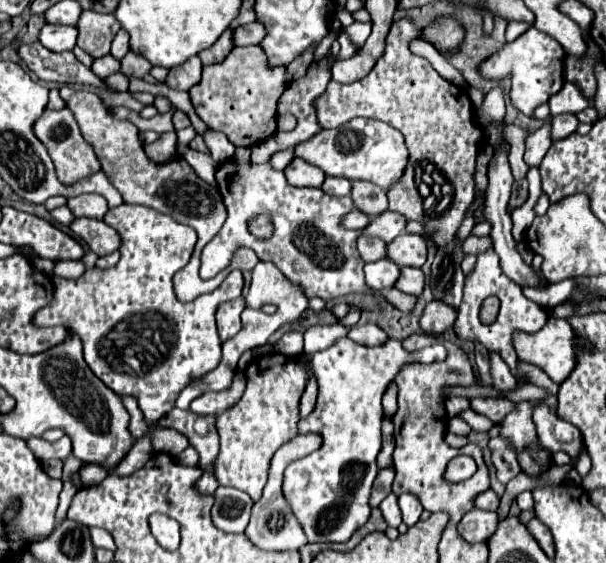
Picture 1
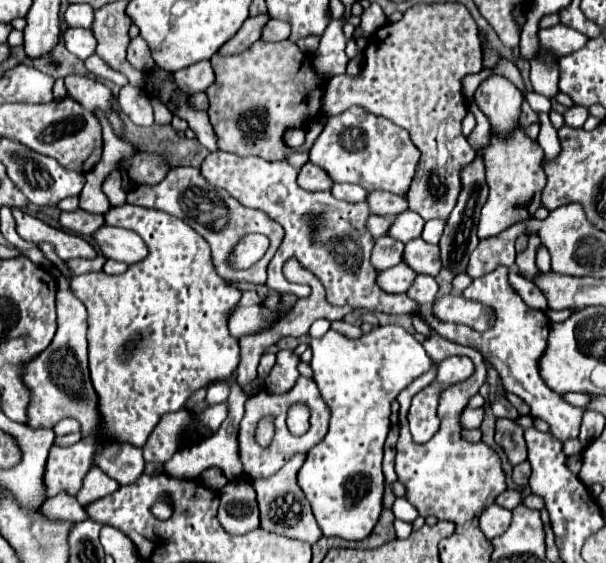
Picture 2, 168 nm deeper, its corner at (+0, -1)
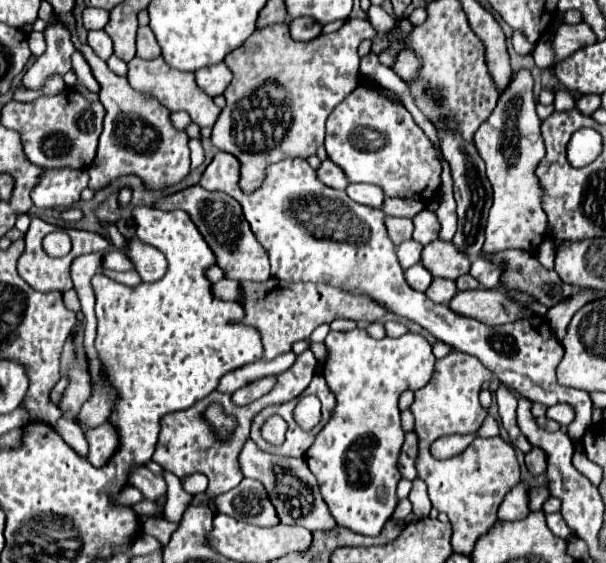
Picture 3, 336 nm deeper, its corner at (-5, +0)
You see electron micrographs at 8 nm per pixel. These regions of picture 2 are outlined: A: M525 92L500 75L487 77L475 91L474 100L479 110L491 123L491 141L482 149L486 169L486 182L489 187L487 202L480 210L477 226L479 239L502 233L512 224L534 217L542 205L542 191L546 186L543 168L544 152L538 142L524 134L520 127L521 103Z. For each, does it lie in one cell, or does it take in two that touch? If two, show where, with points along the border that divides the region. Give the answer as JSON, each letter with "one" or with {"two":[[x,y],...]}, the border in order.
{"A":{"two":[[519,128],[504,136],[491,134]]}}

